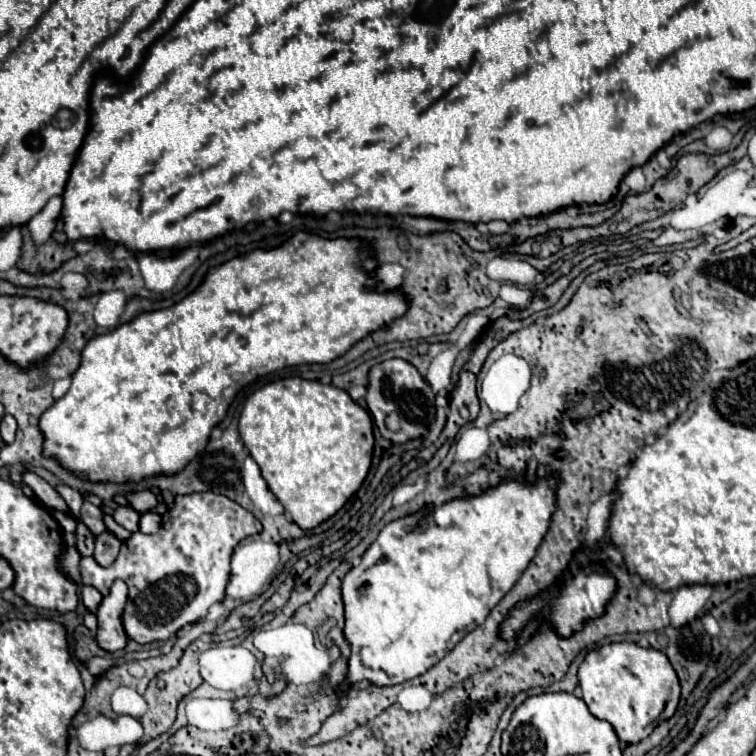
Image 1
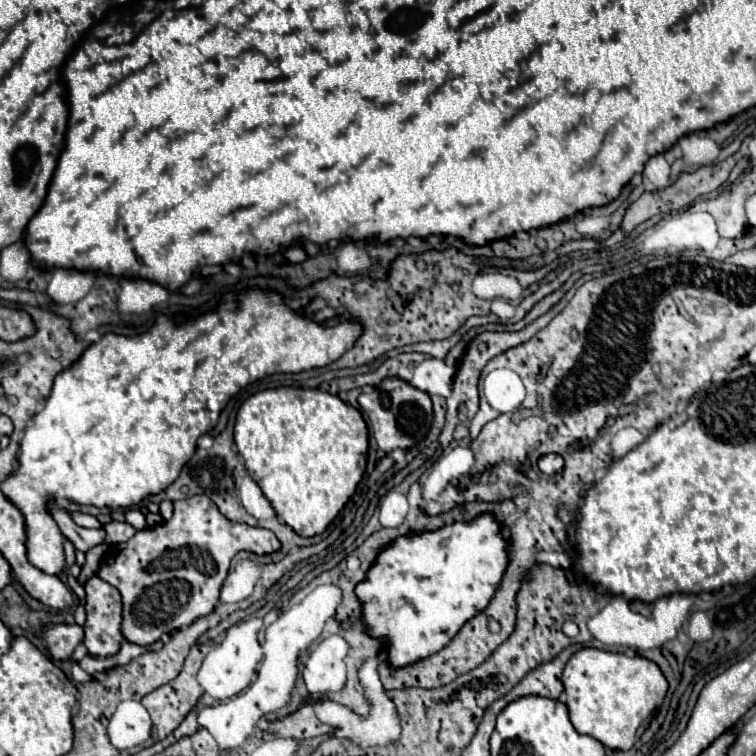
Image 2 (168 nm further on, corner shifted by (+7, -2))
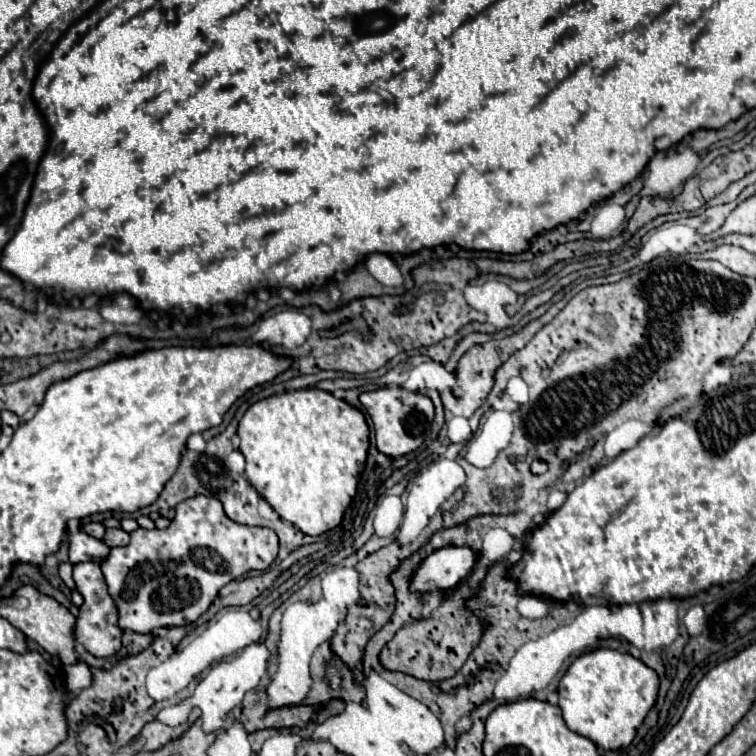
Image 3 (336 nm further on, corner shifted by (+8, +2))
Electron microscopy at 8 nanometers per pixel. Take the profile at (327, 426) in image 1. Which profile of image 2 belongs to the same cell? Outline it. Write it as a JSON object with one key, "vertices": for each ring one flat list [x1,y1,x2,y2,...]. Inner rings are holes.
{"vertices":[[265,389,245,399,235,417,234,442,239,455,245,459,247,473,261,487,263,495,277,511,277,517,301,537,323,533,351,499,365,471,369,447,367,439,369,431,361,413,355,407,343,403,337,395,319,389]]}

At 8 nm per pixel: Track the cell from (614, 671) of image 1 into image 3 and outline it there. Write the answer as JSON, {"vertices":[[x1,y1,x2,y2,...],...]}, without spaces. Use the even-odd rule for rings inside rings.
{"vertices":[[594,649,580,655,558,685,562,717,570,731,588,737,606,751,618,751,632,743,636,729,656,703,656,673,640,659,614,649]]}

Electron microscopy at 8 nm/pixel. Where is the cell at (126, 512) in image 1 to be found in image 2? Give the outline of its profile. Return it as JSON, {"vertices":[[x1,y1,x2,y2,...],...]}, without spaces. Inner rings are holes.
{"vertices":[[121,521,107,523,105,531,107,531,107,539,105,539,107,545,123,543,123,541,127,541,127,539,131,539,135,535,135,529,129,523,121,523]]}

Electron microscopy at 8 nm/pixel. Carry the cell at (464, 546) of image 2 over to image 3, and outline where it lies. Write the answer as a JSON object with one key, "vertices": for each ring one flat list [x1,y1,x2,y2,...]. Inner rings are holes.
{"vertices":[[442,547,434,551,412,577,410,589,430,593,434,589,452,589,468,577,476,565,476,553,468,547]]}

